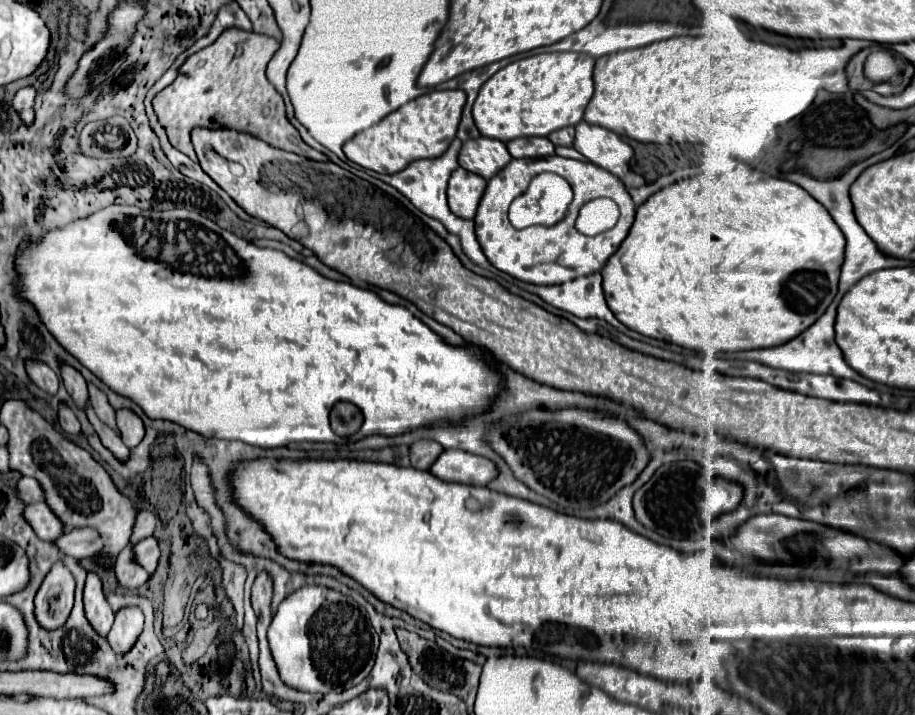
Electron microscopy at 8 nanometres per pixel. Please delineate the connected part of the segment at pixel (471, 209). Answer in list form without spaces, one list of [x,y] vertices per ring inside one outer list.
[[[464,168],[454,170],[448,182],[448,206],[452,214],[472,220],[478,202],[484,194],[484,188],[486,188],[486,180],[482,176],[466,172]]]

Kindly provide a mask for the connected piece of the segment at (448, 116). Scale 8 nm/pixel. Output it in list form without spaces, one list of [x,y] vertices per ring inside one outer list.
[[[432,90],[406,106],[390,112],[384,120],[374,124],[372,128],[358,132],[350,138],[342,150],[348,160],[354,164],[380,172],[380,174],[396,174],[404,170],[410,162],[420,158],[436,158],[450,146],[458,130],[458,120],[462,116],[462,104],[466,102],[466,94],[458,90]]]

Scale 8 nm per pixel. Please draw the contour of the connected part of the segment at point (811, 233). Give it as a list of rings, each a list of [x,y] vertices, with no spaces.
[[[722,158],[714,162],[710,160],[702,164],[700,174],[696,174],[694,178],[686,178],[658,190],[644,204],[636,208],[636,218],[626,240],[620,244],[620,248],[614,252],[614,256],[610,256],[610,260],[602,268],[602,288],[604,288],[608,308],[614,312],[614,316],[624,326],[628,326],[630,330],[642,336],[678,344],[682,348],[704,352],[704,354],[770,348],[770,346],[786,344],[794,336],[802,334],[826,312],[826,308],[830,306],[838,290],[838,276],[840,276],[840,266],[844,260],[844,246],[846,246],[846,240],[842,232],[836,228],[834,220],[828,216],[822,204],[818,204],[804,188],[798,188],[796,184],[788,180],[772,178],[764,172],[758,172],[750,168],[748,164],[738,162],[734,158]]]

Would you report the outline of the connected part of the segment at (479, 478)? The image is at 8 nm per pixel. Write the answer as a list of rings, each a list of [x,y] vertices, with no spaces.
[[[444,450],[430,466],[430,472],[446,482],[486,486],[496,476],[496,466],[486,458],[464,450]]]

